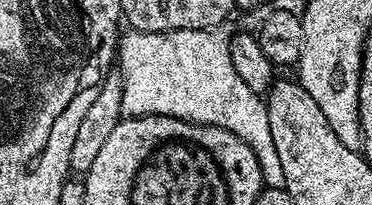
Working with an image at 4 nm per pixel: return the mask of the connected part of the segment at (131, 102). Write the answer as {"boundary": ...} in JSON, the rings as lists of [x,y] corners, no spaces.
{"boundary":[[[129,30],[119,40],[121,111],[126,117],[174,116],[193,124],[206,124],[235,134],[255,154],[266,188],[284,188],[283,166],[271,139],[265,101],[256,96],[254,85],[235,74],[229,40],[216,31],[138,32]]]}

